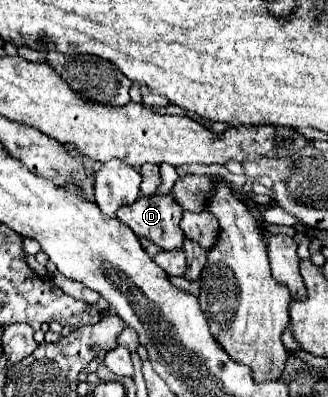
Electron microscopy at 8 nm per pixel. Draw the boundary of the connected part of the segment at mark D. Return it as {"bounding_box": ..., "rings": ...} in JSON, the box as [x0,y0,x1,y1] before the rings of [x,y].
{"bounding_box":[117,194,185,250],"rings":[[[141,194],[133,204],[121,206],[117,210],[117,220],[127,224],[137,238],[147,238],[153,244],[157,244],[161,250],[173,250],[173,248],[181,248],[183,238],[185,238],[183,230],[179,228],[181,214],[183,214],[183,210],[171,194],[167,194],[167,196],[143,196]]]}

